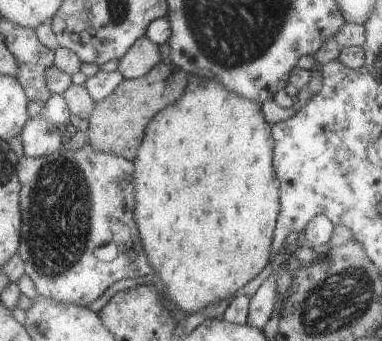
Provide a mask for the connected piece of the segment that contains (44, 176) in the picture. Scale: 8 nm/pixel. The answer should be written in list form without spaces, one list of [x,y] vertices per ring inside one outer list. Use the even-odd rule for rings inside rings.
[[[89,143],[74,151],[59,149],[42,157],[20,157],[16,164],[20,184],[20,241],[16,253],[24,264],[24,276],[37,294],[55,302],[87,305],[99,298],[105,289],[120,278],[144,278],[153,281],[149,259],[145,258],[142,242],[133,222],[134,164],[126,158],[97,152]],[[114,242],[117,254],[111,261],[93,256],[93,249]]]

